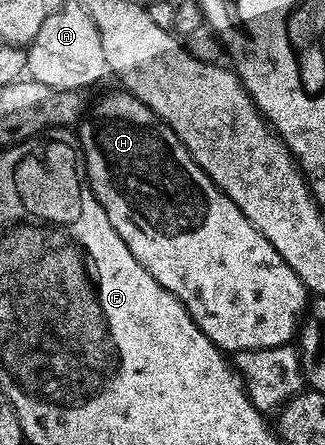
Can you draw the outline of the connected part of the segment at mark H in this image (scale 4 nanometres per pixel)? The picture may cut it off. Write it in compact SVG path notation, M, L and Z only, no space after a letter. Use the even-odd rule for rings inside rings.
M116 89L112 95L101 96L92 107L90 104L89 110L77 124L77 142L81 152L82 166L86 170L87 181L91 184L91 191L99 198L99 203L105 209L113 229L117 229L121 241L125 241L129 253L133 253L133 257L137 257L139 264L166 291L173 293L177 297L177 301L181 301L181 305L187 310L191 320L201 329L201 333L205 333L205 337L209 337L209 341L213 341L220 351L234 353L249 349L281 347L290 344L296 338L301 326L301 316L309 303L307 288L303 286L297 273L293 273L293 269L289 269L289 265L285 265L281 253L277 253L277 249L273 249L273 245L269 245L265 236L243 216L241 209L237 209L237 205L233 205L231 198L196 165L183 142L177 137L177 133L173 133L173 129L169 129L167 123L157 118L140 99L133 97L128 91Z

